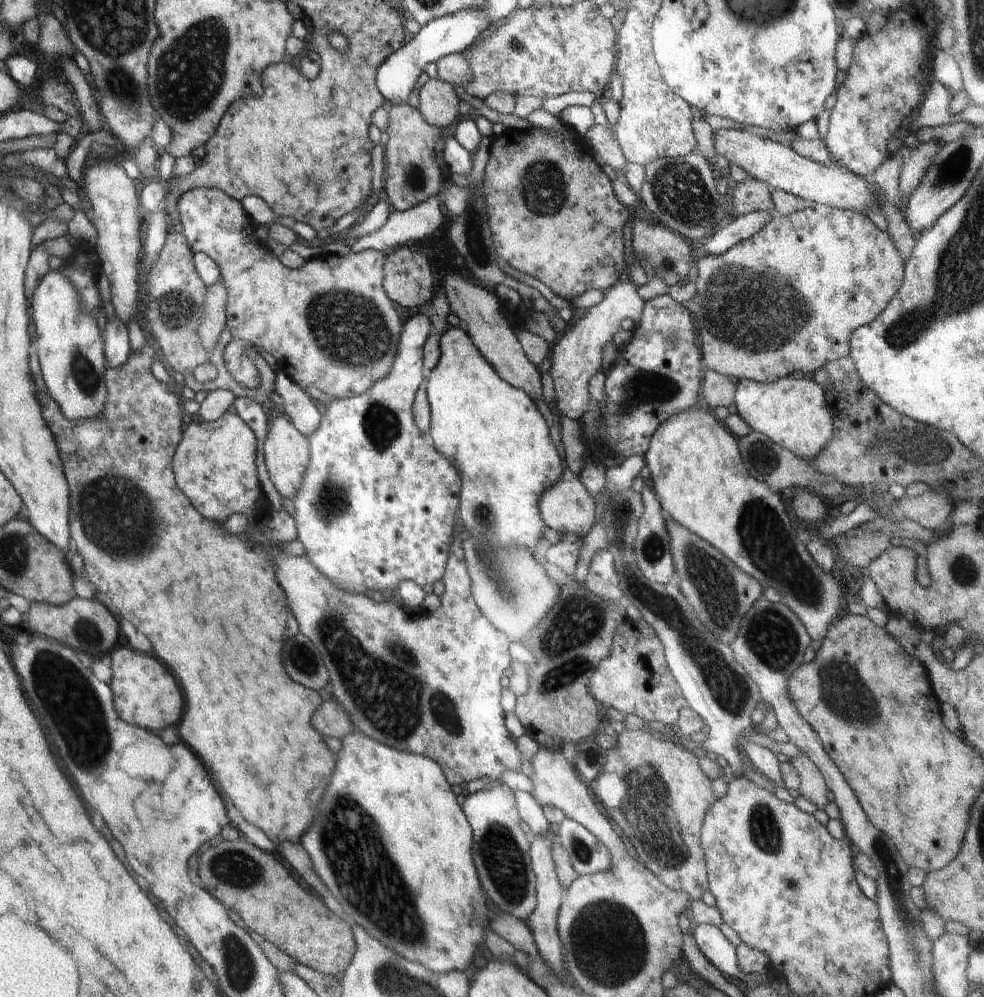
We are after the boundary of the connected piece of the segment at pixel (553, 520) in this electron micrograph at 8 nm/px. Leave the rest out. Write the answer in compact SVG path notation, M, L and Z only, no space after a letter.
M579 478L560 479L539 500L545 526L562 535L585 537L596 520L596 504L586 492Z

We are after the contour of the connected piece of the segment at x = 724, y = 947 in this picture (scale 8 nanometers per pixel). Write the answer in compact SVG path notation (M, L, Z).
M702 923L694 928L693 935L704 956L724 976L731 980L738 976L737 950L719 927Z

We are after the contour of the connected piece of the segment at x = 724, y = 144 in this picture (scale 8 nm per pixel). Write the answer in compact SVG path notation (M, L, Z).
M718 129L715 134L716 154L722 154L730 164L747 171L748 176L764 181L771 190L780 189L807 202L817 202L854 212L866 212L872 205L879 204L867 179L838 163L826 166L800 156L792 147L772 139L765 139L744 129Z

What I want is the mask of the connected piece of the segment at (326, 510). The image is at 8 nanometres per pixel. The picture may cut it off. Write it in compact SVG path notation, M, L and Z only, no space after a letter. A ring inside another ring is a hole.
M418 314L406 322L401 330L396 358L394 359L391 373L381 381L376 381L375 385L364 394L347 399L334 399L328 402L328 406L323 408L321 425L315 433L307 436L310 449L310 460L305 470L303 481L297 495L291 499L294 503L294 520L296 521L297 539L304 545L306 556L310 562L329 581L336 583L343 591L351 593L362 593L366 590L397 590L398 583L403 580L412 580L416 584L432 586L434 582L443 577L447 558L449 555L449 544L454 532L454 514L456 514L456 502L460 500L460 476L455 466L448 462L447 458L440 458L440 454L434 450L432 444L428 444L429 439L422 438L416 423L414 422L413 404L415 394L419 389L424 375L423 369L423 346L428 338L431 329L431 322L426 315Z

